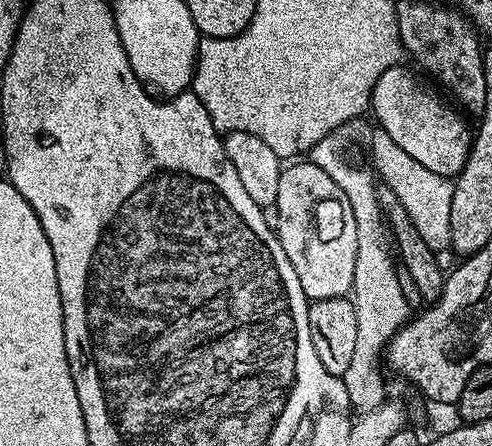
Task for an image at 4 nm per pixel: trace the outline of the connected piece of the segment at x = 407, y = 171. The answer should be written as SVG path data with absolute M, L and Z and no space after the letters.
M375 127L373 131L370 136L370 156L374 159L372 168L377 179L386 184L388 190L393 190L396 198L400 198L404 210L408 210L408 218L412 220L412 226L416 226L420 238L424 238L428 250L432 250L435 254L442 254L442 251L450 248L454 180L420 166L416 158L404 154L404 150L400 150L400 146L396 146L392 138L388 138L383 128Z

